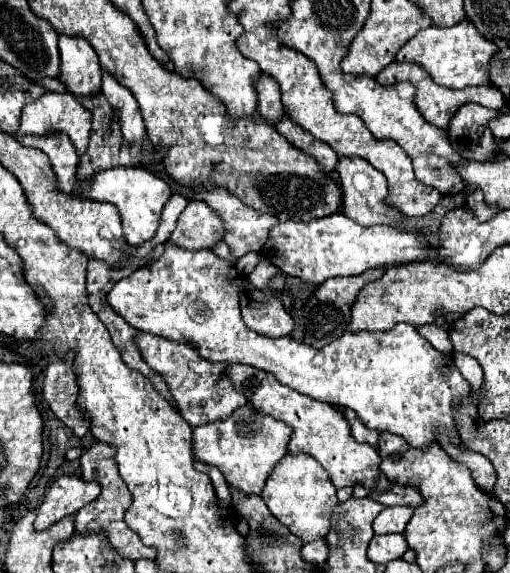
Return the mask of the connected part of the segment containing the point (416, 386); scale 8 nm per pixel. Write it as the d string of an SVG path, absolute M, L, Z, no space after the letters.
M173 241L165 243L165 251L159 259L139 267L129 277L115 283L113 291L107 295L109 305L135 329L165 337L171 341L191 343L201 357L213 363L243 363L271 373L279 383L297 389L303 395L309 395L331 405L341 405L353 409L357 417L375 431L389 431L403 437L411 447L427 449L435 441L435 433L447 433L455 445L463 445L451 403L469 395L469 383L463 379L451 355L435 351L429 341L419 335L419 331L409 323L399 323L391 331L363 331L363 333L345 333L323 349L313 349L305 343L299 343L291 337L269 339L259 335L243 325L239 313L239 285L241 275L235 265L227 259L217 257L209 249L189 251Z

